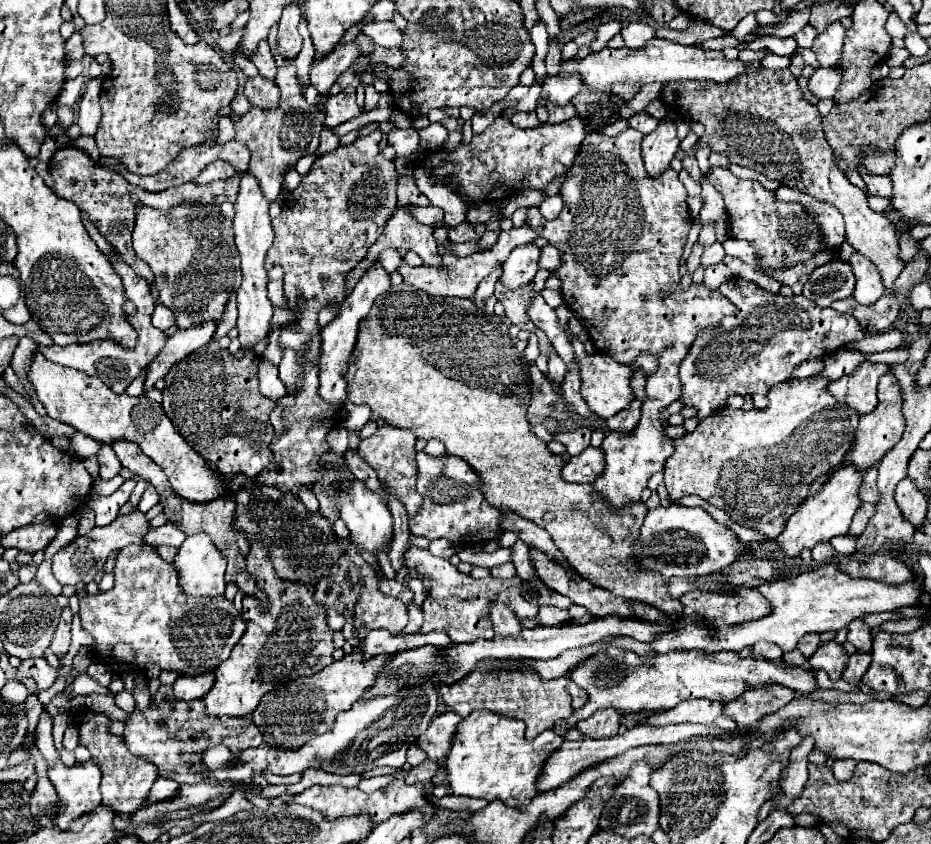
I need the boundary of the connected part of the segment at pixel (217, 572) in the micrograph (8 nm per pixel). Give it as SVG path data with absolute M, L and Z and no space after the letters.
M205 534L187 536L175 556L181 588L191 596L219 596L225 592L227 560Z

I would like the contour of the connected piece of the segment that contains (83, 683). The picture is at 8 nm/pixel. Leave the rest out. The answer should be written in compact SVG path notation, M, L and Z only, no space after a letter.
M81 674L81 676L75 680L73 688L71 688L71 696L73 696L73 698L75 698L75 696L89 696L91 692L97 692L97 694L111 694L109 688L103 688L97 680L89 678L87 674Z

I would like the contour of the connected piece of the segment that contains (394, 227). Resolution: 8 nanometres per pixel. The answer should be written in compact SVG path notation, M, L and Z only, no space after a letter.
M407 206L397 208L397 212L393 214L393 218L389 220L385 232L379 236L379 240L375 242L375 248L371 248L371 254L367 258L365 266L359 266L355 272L351 272L349 276L349 292L353 290L353 286L357 284L359 276L377 260L377 256L385 250L385 248L409 248L413 252L417 252L421 256L421 260L425 264L435 264L435 252L437 252L437 244L433 238L433 228L421 224Z

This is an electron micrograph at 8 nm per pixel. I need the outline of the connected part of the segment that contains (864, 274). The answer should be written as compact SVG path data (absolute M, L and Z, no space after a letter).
M855 252L849 258L849 264L853 266L853 272L857 278L853 298L859 300L859 304L873 304L875 300L879 300L879 296L883 296L885 290L883 290L881 274L875 268L875 264L865 256L861 256L859 252Z

